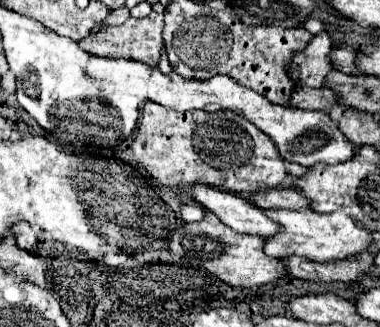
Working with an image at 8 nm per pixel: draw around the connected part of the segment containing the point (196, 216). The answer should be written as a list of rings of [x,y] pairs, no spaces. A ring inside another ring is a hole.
[[[183,205],[181,210],[181,219],[184,222],[200,221],[204,218],[206,210],[200,205]]]

